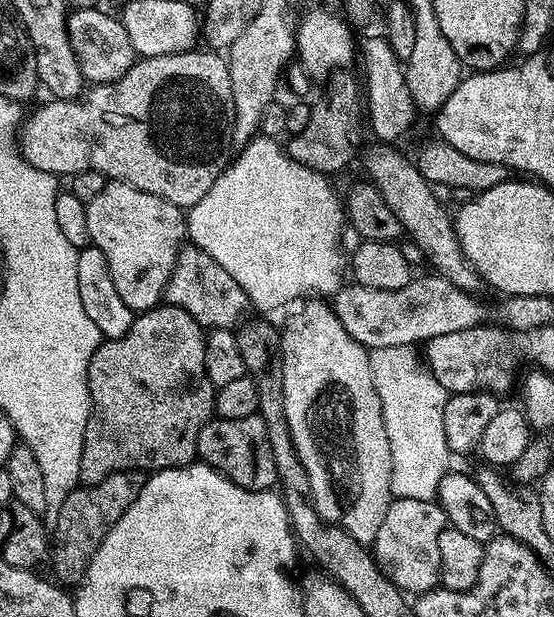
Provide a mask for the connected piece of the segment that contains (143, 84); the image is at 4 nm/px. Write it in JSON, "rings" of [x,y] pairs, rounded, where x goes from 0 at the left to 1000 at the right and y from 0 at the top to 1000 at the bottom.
{"rings":[[[352,78],[329,88],[258,94],[244,99],[242,109],[217,130],[186,133],[164,146],[170,147],[162,154],[157,151],[139,162],[97,159],[42,196],[36,248],[58,272],[99,285],[132,285],[171,276],[193,290],[229,295],[310,331],[341,337],[357,329],[383,298],[390,298],[417,261],[422,237],[419,130],[399,86]]]}

